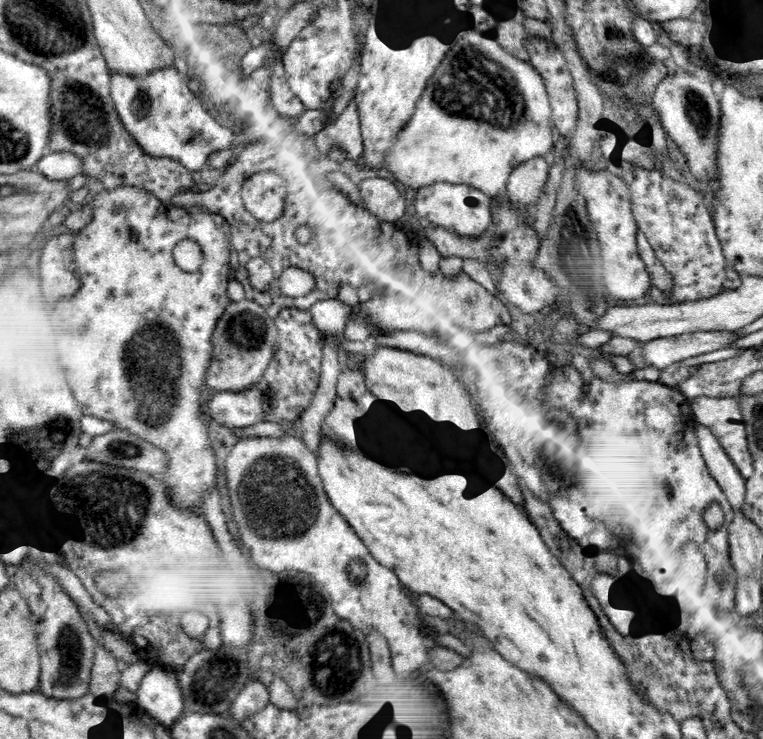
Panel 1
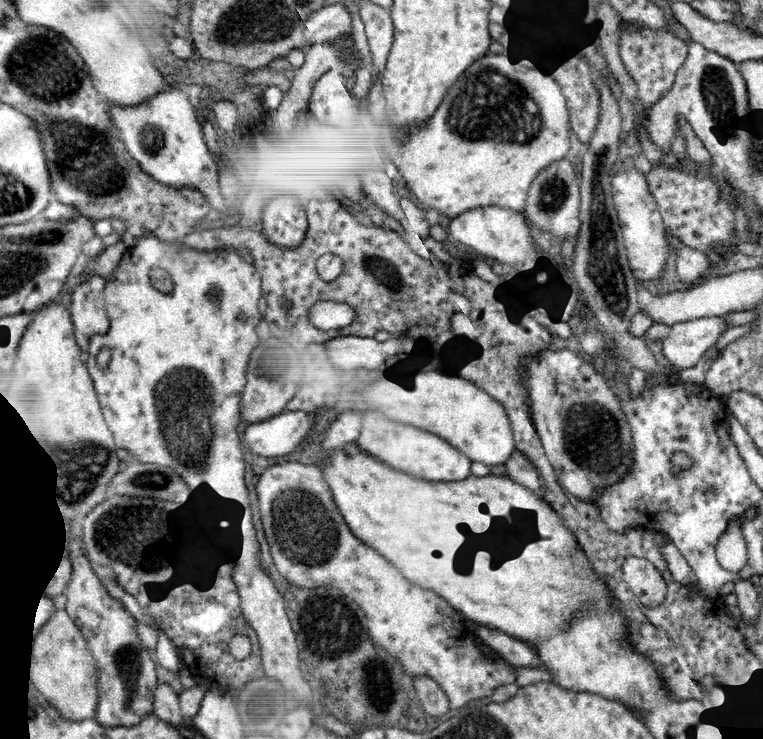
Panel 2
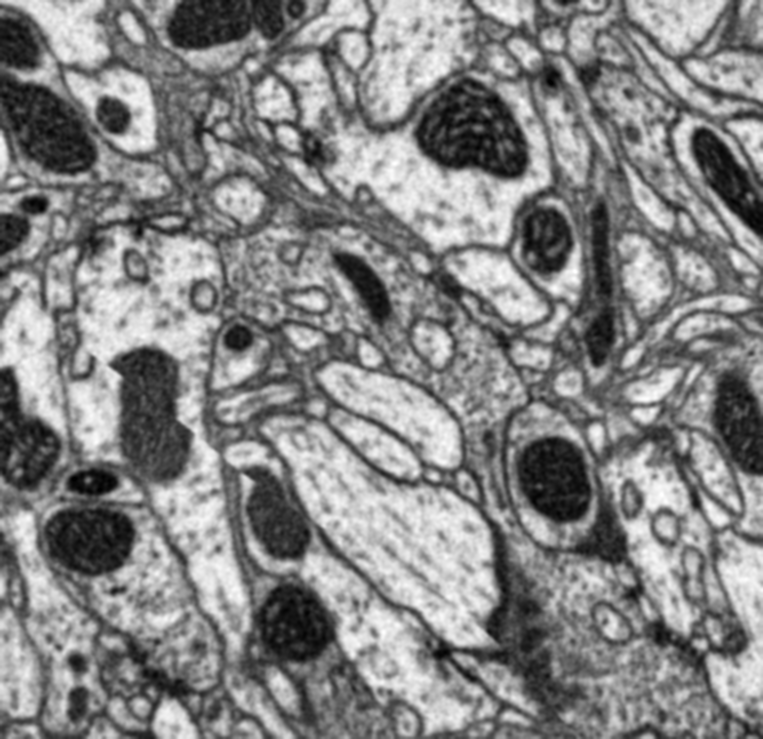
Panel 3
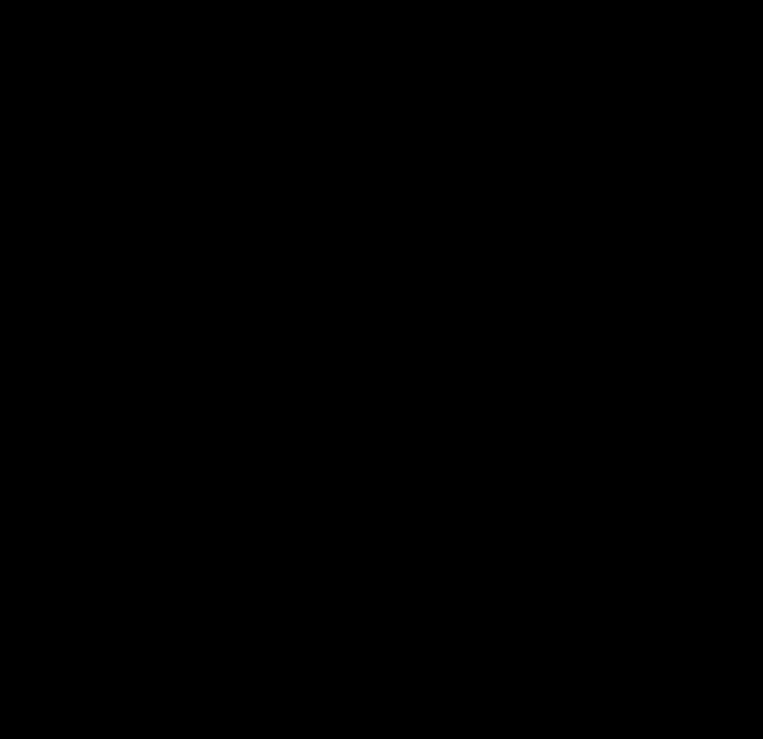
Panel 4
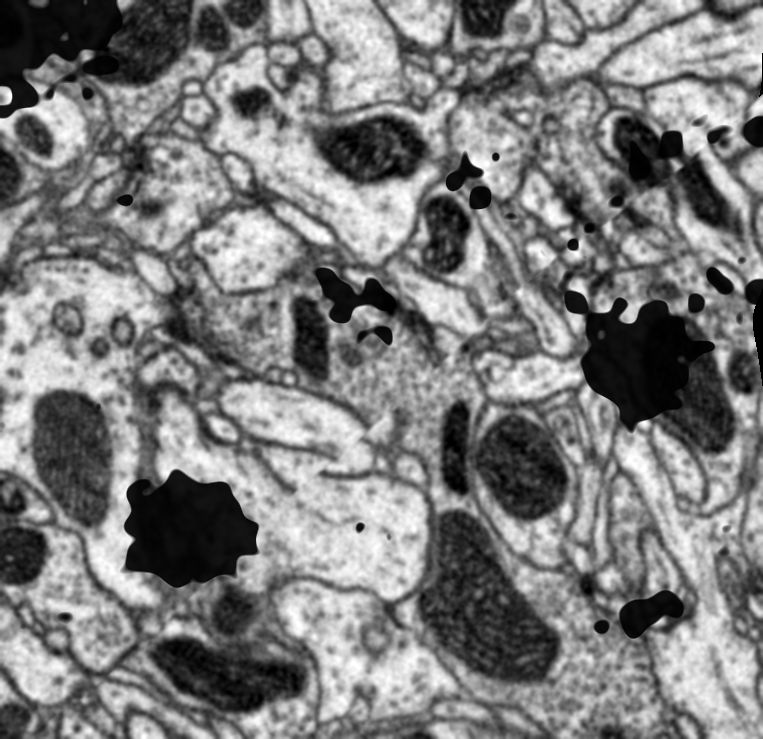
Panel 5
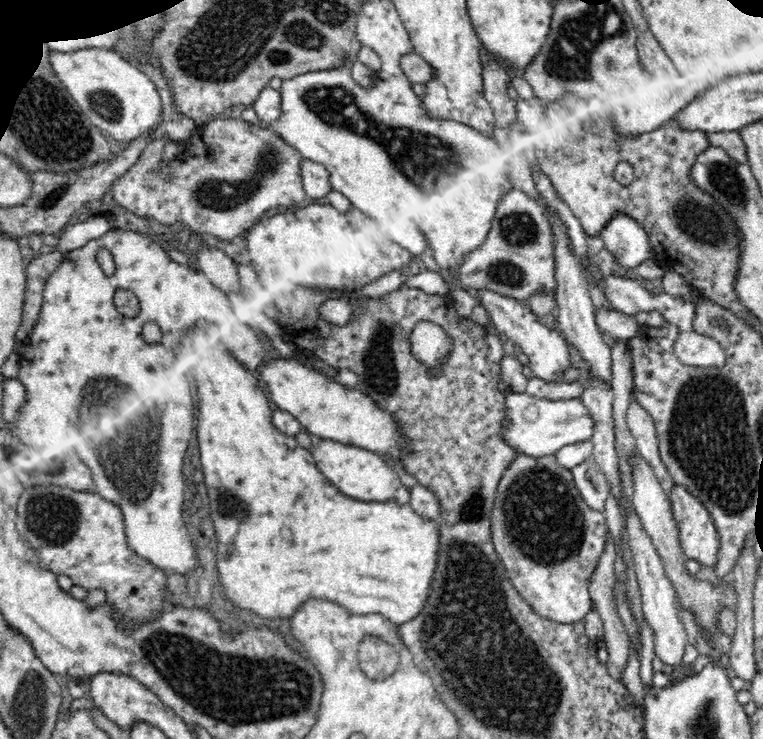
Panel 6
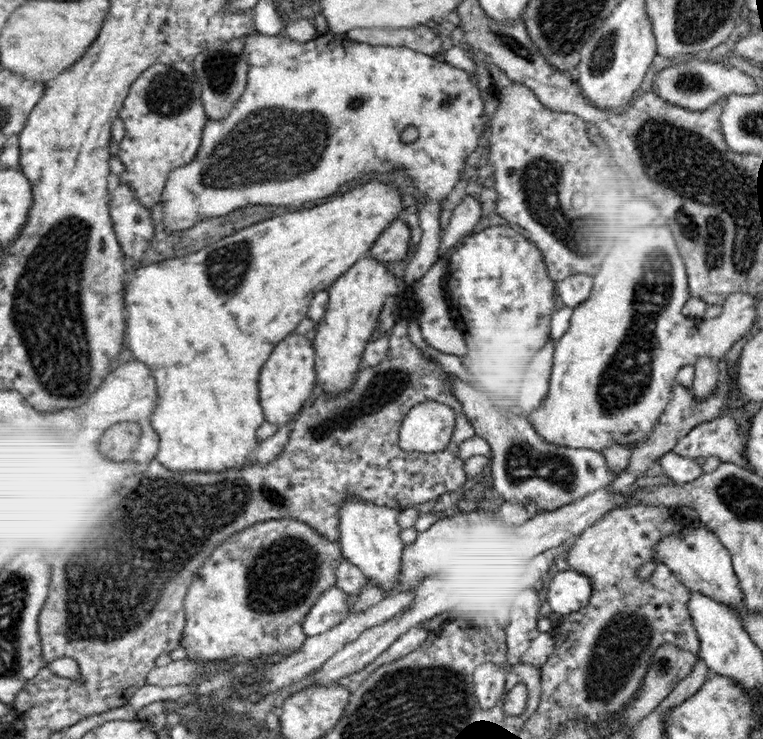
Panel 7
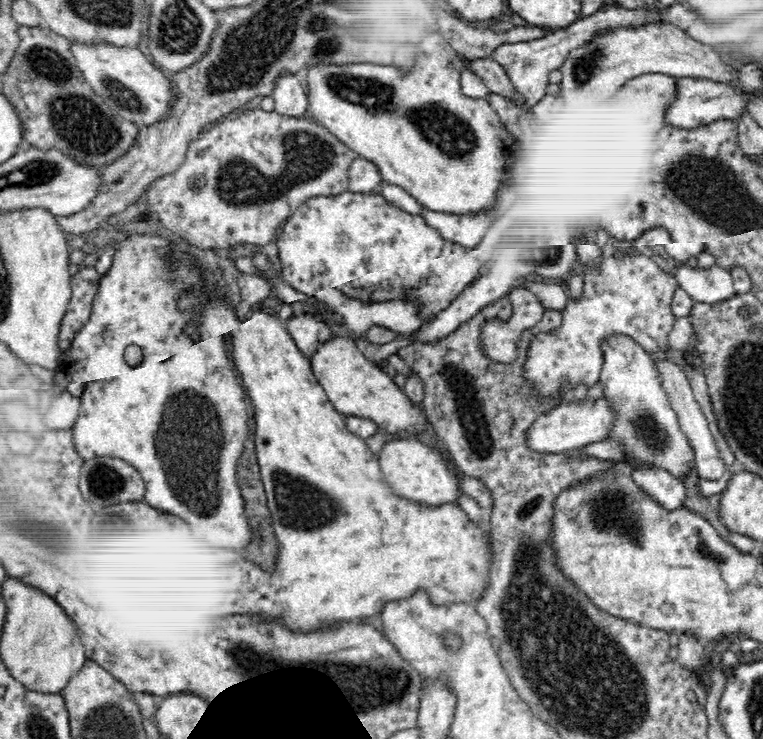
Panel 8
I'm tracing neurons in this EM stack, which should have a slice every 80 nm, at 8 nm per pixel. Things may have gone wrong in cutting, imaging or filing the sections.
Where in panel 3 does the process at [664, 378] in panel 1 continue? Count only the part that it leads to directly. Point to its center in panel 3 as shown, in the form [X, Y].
[653, 389]

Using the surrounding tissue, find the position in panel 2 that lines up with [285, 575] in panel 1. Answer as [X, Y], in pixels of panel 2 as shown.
[318, 597]

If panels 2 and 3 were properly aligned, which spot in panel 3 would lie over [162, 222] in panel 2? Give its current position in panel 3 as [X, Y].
[129, 202]

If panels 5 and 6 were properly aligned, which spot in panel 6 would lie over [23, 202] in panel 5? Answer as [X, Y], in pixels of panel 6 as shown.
[94, 178]

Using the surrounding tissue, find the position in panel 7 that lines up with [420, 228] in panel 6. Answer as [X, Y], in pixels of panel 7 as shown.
[538, 389]

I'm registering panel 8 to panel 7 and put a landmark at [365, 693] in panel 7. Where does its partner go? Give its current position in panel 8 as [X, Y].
[746, 451]

